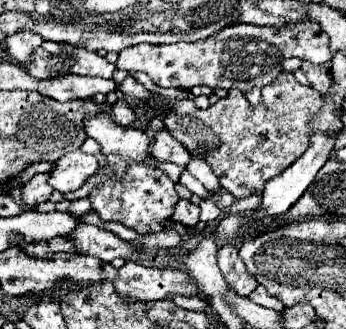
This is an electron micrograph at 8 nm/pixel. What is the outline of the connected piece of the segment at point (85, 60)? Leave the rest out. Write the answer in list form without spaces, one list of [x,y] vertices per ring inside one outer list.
[[[44,40],[42,48],[48,50],[48,54],[66,54],[66,58],[72,58],[74,64],[68,68],[70,74],[78,76],[100,76],[100,78],[112,78],[112,72],[116,70],[114,64],[108,64],[102,56],[96,52],[88,52],[84,48],[64,44],[64,42],[50,42]]]

